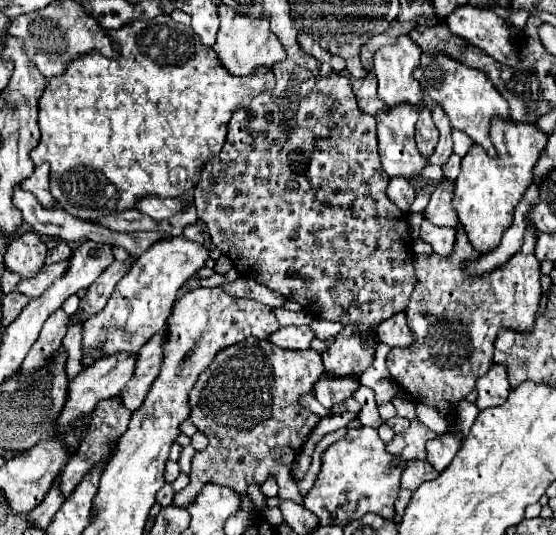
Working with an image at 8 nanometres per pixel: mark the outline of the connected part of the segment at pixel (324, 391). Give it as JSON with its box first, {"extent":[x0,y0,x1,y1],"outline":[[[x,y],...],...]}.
{"extent":[313,374,359,410],"outline":[[[323,374],[317,380],[317,386],[313,386],[313,394],[327,410],[331,410],[333,404],[347,400],[353,394],[353,390],[357,390],[357,386],[359,386],[357,376],[343,376],[341,378],[341,376]]]}

